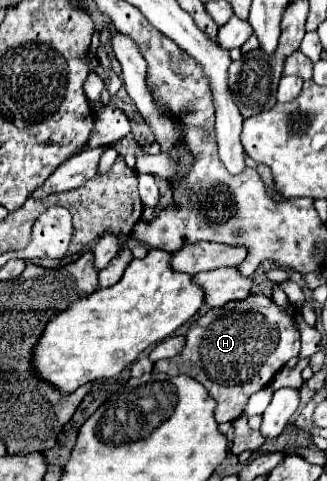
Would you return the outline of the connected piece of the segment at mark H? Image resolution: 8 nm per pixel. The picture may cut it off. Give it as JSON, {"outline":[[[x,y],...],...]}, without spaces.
{"outline":[[[248,295],[242,301],[232,301],[232,303],[226,303],[224,307],[208,309],[204,315],[200,315],[190,325],[188,335],[186,335],[184,351],[178,357],[158,361],[152,371],[154,373],[166,373],[170,377],[174,377],[174,375],[190,375],[192,379],[202,383],[206,387],[206,391],[210,393],[210,397],[216,401],[214,419],[218,423],[234,421],[236,417],[242,415],[250,395],[254,395],[256,391],[264,389],[274,379],[274,375],[292,357],[298,357],[298,353],[300,353],[300,333],[298,333],[298,329],[294,325],[294,313],[296,313],[296,309],[290,303],[286,307],[278,307],[266,295]]]}

